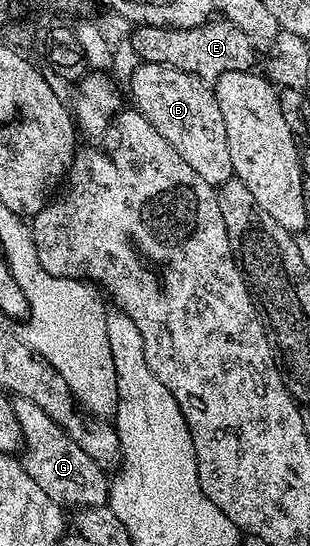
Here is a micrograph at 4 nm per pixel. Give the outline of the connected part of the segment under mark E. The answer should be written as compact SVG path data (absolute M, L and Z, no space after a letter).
M210 20L190 30L170 26L137 26L134 31L133 50L140 61L179 68L196 78L204 78L210 84L223 76L223 72L253 70L255 66L253 42L243 32L239 32L235 24L224 20Z

